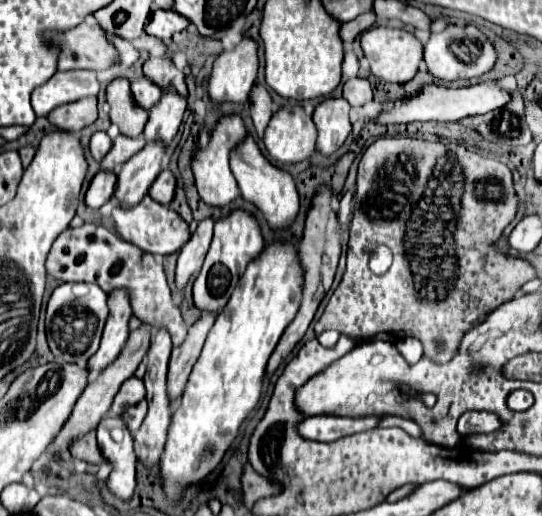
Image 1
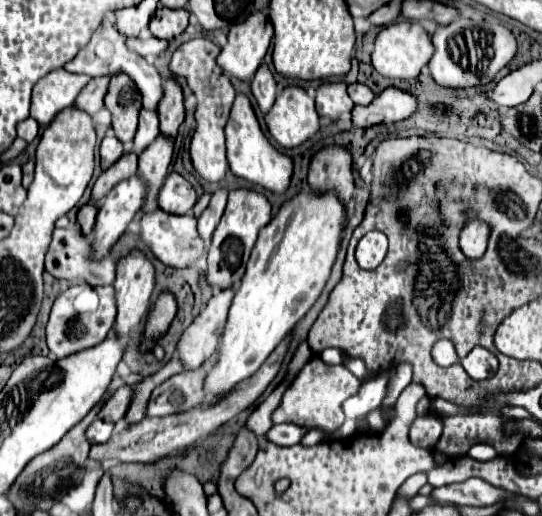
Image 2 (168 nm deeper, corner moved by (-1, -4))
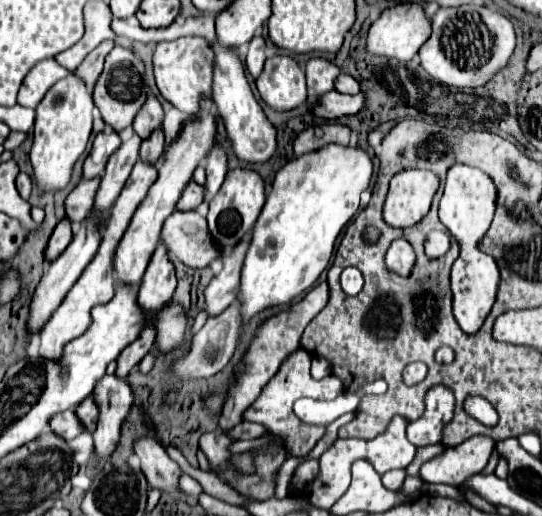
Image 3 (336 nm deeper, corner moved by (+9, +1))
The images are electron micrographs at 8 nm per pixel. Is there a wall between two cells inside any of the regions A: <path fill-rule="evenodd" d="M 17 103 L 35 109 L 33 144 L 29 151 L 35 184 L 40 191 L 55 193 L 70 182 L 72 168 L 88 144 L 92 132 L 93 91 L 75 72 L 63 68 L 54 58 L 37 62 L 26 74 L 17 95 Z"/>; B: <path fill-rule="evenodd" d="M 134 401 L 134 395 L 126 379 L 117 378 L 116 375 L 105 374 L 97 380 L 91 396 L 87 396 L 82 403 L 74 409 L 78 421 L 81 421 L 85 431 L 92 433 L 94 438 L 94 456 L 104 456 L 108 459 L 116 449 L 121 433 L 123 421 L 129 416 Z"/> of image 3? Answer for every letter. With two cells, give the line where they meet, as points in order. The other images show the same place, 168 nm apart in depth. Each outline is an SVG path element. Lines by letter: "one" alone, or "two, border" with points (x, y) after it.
A: two, border (69, 72), (43, 96), (35, 106), (35, 109)
B: two, border (92, 396), (98, 411), (96, 426), (92, 433)

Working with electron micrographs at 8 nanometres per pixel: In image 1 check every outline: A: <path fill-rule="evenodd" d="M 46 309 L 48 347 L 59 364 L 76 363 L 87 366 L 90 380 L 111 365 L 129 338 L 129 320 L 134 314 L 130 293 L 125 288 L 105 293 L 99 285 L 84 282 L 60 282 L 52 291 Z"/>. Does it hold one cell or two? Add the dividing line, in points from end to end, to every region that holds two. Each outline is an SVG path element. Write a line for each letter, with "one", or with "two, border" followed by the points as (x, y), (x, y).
A: two, border (107, 293), (108, 313), (99, 339), (99, 346), (88, 359), (86, 365)

